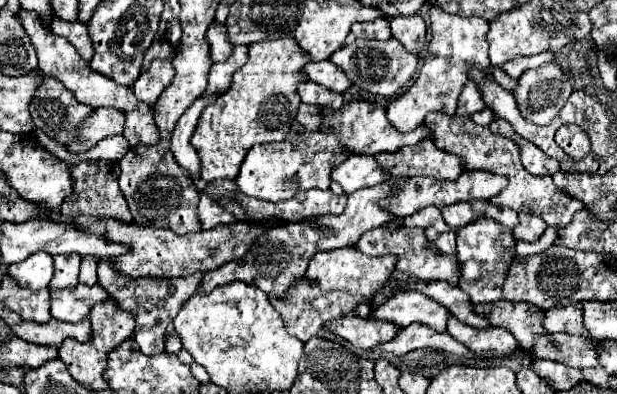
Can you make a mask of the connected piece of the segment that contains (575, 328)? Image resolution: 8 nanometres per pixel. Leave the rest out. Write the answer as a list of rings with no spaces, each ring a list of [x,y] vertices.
[[[581,303],[567,305],[567,307],[553,307],[553,309],[545,311],[543,327],[547,331],[565,331],[565,333],[571,333],[571,335],[589,337],[589,333],[583,327],[581,313],[583,313],[581,311]]]

